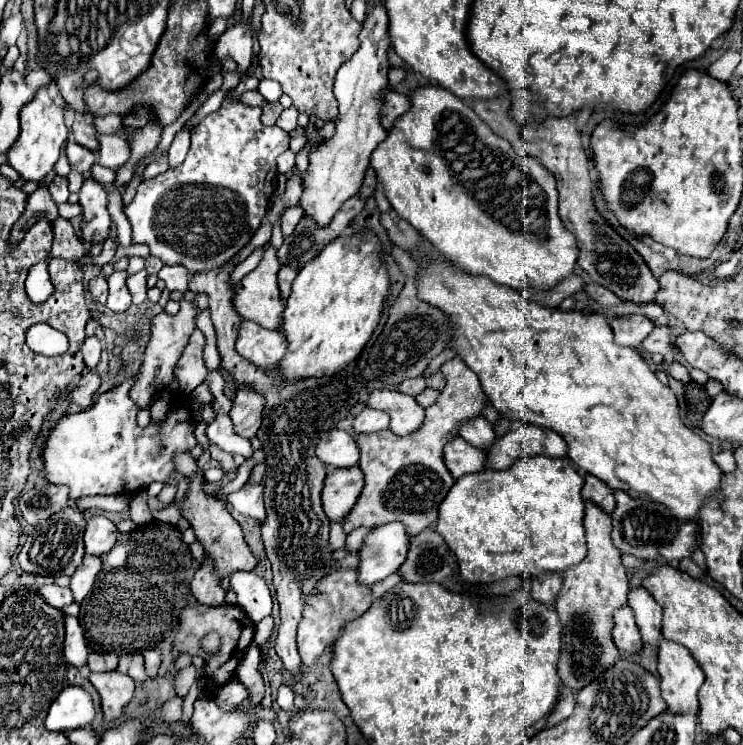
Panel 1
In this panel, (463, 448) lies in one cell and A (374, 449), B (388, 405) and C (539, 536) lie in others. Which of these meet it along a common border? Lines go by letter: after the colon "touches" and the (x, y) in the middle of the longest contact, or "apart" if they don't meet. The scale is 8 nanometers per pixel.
A: touches (444, 457)
B: apart
C: touches (471, 473)

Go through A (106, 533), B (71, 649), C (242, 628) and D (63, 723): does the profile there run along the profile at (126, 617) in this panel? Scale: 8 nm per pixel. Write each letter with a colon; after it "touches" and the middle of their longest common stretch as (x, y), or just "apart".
A: touches (111, 547)
B: touches (84, 633)
C: touches (183, 610)
D: apart

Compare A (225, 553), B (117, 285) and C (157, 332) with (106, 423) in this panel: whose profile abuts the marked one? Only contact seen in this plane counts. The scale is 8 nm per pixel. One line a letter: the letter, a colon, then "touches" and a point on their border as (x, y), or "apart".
A: touches (175, 461)
B: apart
C: touches (131, 397)

